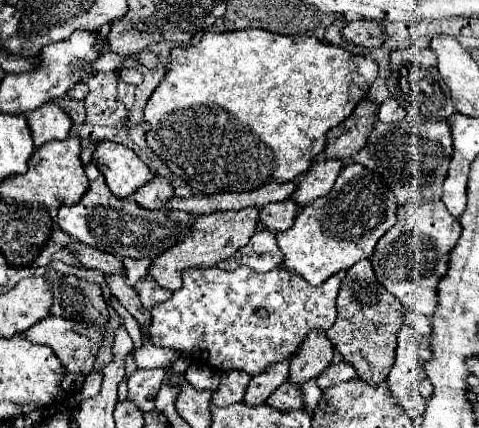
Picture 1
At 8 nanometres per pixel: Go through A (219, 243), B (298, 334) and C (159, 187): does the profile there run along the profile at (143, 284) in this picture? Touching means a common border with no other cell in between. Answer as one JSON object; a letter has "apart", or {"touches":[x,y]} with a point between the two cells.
{"A":{"touches":[158,283]},"B":{"touches":[162,301]},"C":"apart"}

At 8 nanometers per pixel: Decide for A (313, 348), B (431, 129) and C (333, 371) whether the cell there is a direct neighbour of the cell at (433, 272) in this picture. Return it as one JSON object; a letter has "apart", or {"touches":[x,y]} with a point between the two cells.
{"A":"apart","B":{"touches":[419,202]},"C":"apart"}

